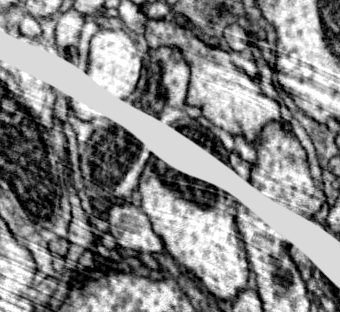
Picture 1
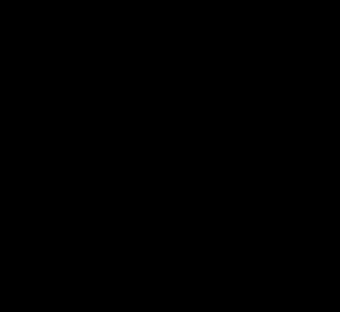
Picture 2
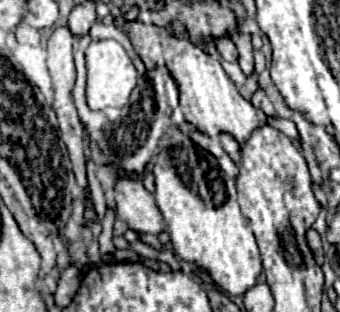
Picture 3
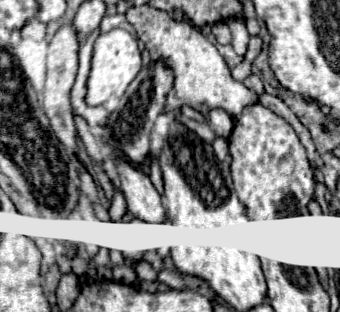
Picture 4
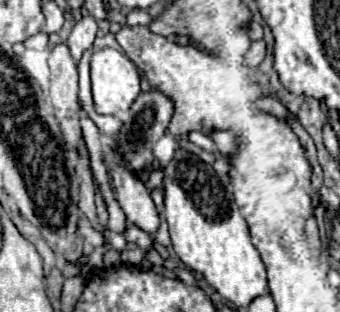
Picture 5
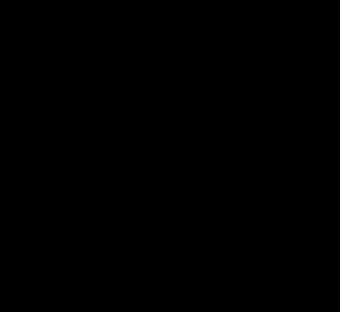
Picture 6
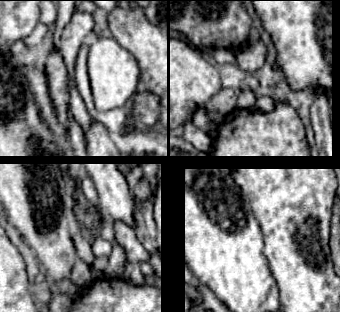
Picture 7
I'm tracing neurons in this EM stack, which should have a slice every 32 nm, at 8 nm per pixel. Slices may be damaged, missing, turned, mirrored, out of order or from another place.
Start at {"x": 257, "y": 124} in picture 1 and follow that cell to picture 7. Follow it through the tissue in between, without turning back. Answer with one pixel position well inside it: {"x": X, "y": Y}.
{"x": 174, "y": 71}

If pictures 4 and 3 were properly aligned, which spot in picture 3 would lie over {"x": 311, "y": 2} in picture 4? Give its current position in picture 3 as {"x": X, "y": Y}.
{"x": 313, "y": 9}

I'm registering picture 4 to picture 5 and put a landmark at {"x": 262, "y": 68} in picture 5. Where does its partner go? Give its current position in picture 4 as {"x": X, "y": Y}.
{"x": 260, "y": 61}

